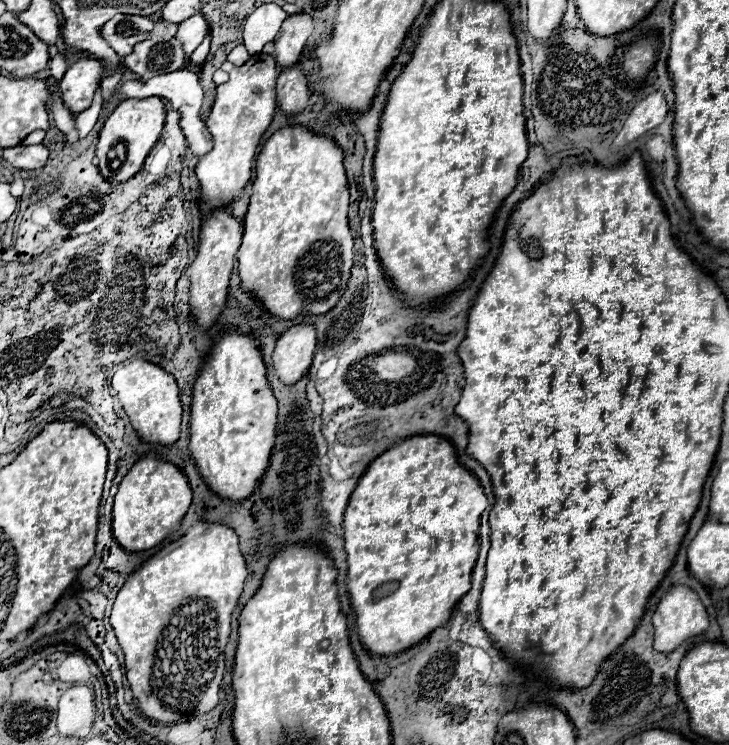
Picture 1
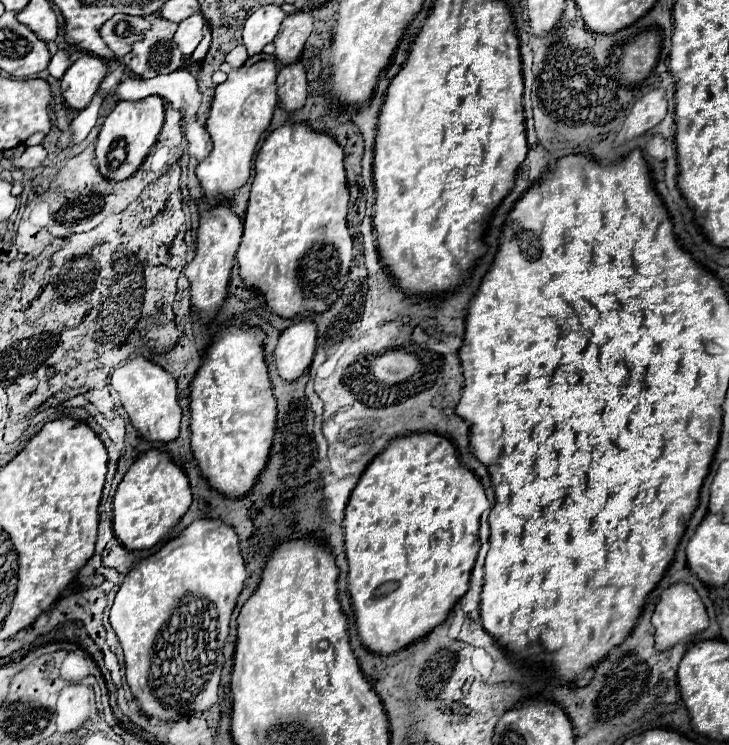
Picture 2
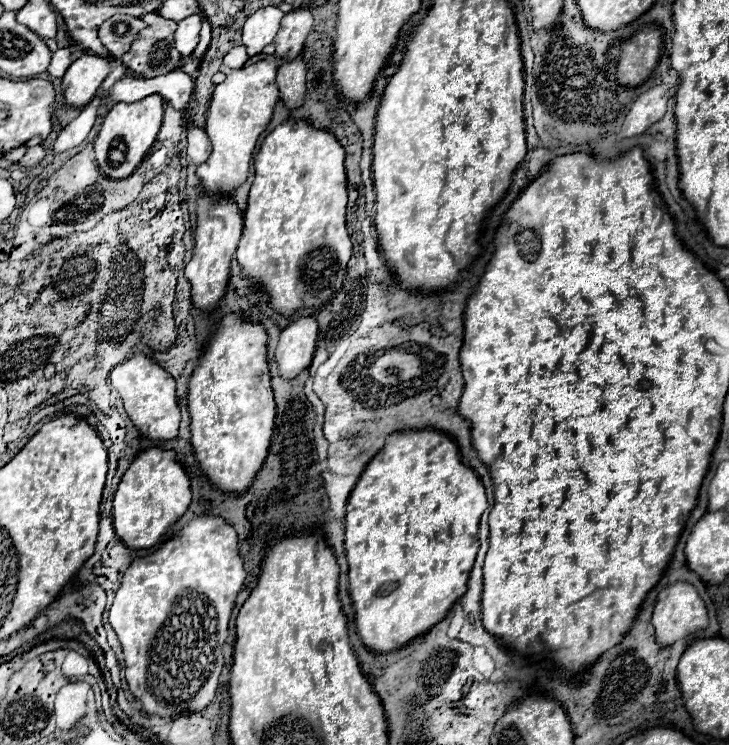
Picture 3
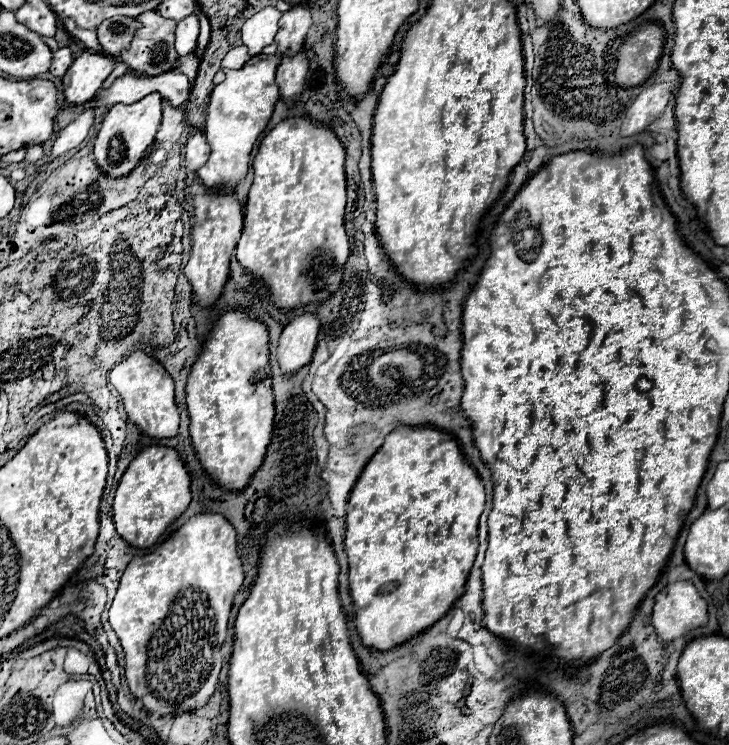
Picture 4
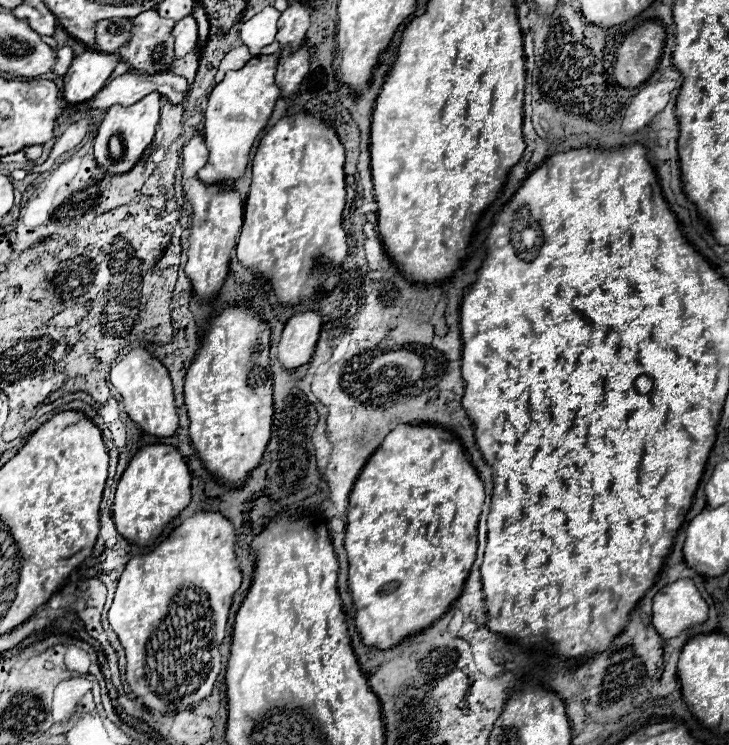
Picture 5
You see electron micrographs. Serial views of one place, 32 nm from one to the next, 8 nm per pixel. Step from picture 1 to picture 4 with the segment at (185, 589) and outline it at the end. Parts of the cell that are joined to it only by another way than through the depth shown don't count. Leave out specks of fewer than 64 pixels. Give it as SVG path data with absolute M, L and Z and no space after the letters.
M196 514L188 518L152 554L132 558L120 578L108 620L126 654L126 682L130 692L144 702L148 712L160 712L162 716L182 714L210 700L222 668L220 646L226 638L230 608L242 580L244 572L236 554L236 532L220 514Z

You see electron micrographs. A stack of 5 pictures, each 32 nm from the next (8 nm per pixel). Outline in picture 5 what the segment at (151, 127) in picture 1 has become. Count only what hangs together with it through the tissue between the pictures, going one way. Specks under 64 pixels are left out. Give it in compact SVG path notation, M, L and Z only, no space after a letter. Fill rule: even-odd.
M150 92L140 102L126 106L126 108L124 106L112 106L104 114L104 120L100 122L98 134L94 138L94 156L96 156L98 164L104 166L108 174L128 172L140 160L144 150L152 144L158 120L160 120L160 94L158 92ZM114 142L118 142L118 144L114 144ZM112 150L118 152L118 156L112 156L110 154Z

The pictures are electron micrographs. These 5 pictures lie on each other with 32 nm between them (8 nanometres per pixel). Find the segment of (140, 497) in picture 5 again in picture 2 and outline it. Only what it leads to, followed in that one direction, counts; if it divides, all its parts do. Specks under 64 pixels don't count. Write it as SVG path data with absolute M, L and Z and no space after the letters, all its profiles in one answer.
M148 450L128 468L112 504L112 524L116 538L128 550L146 550L156 546L190 508L190 482L184 470L172 462L172 456L168 452Z

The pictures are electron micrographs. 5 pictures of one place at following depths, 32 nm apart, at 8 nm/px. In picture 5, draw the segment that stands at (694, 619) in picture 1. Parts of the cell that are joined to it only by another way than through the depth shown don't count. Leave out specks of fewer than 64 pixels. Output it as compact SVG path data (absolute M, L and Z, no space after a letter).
M690 578L664 586L652 604L652 624L664 640L678 636L708 618L708 604Z

